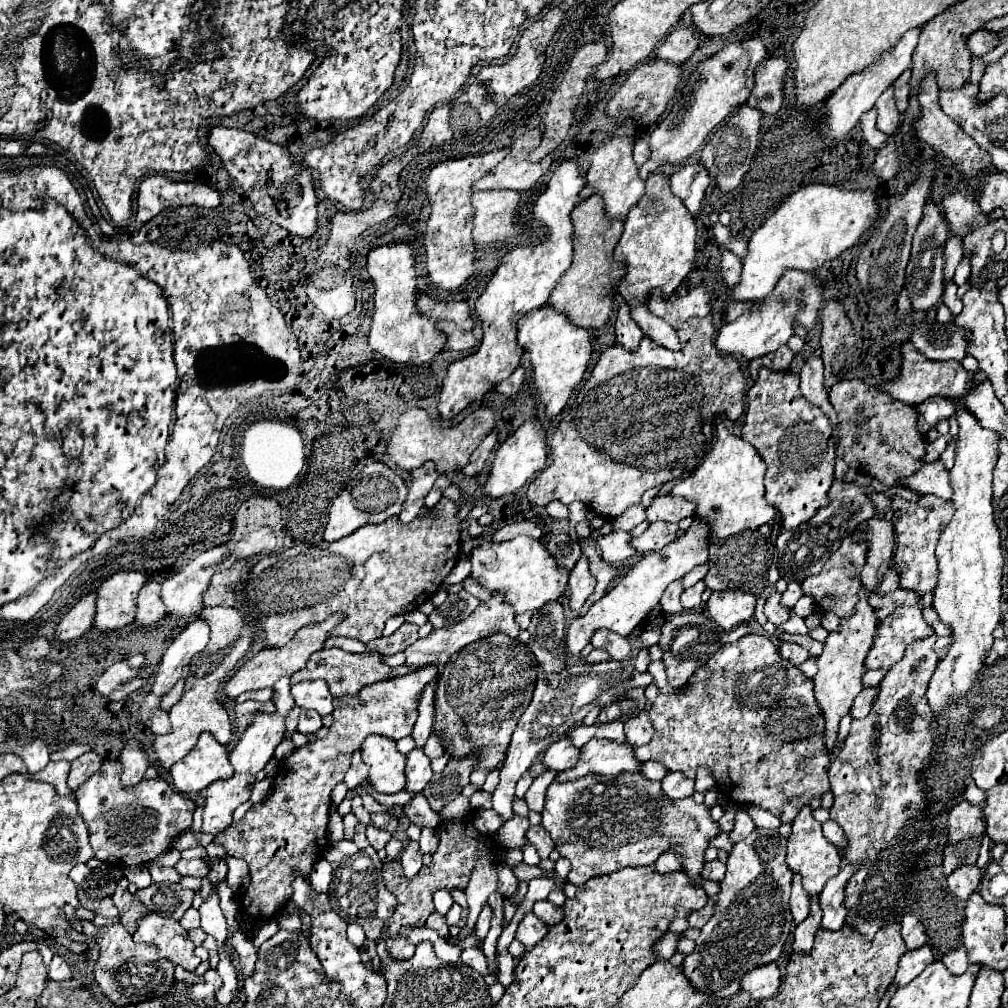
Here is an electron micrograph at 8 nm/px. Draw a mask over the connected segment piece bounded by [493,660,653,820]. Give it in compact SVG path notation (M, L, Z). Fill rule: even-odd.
M601 662L601 664L569 664L565 668L565 674L561 674L561 682L557 688L545 680L545 676L539 676L533 700L525 714L519 718L519 724L513 732L509 754L505 760L505 766L501 768L501 780L497 790L493 792L493 810L501 814L501 818L509 820L513 816L511 802L515 798L515 784L521 778L521 774L531 766L531 762L549 748L549 744L561 740L569 728L577 726L577 722L583 722L583 718L589 714L589 708L597 704L609 704L617 692L623 692L635 686L649 686L653 682L653 676L649 672L639 674L628 662Z

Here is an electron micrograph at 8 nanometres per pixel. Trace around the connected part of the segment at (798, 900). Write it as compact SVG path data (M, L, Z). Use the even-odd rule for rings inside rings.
M793 876L793 890L791 890L791 912L795 918L795 924L801 924L809 916L809 896L803 890L801 876Z

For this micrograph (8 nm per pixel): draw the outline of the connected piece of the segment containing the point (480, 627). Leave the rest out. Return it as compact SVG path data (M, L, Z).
M497 592L493 594L487 602L479 604L479 608L469 616L465 618L463 622L455 624L455 626L449 626L449 628L439 628L439 630L433 630L427 638L419 638L415 644L411 644L407 650L405 650L405 664L407 666L427 666L427 664L435 664L435 666L445 666L449 662L449 656L455 654L457 650L465 648L467 644L479 640L479 638L485 638L485 636L491 636L495 632L503 632L511 638L515 638L519 634L519 626L517 622L513 620L515 618L515 610L509 602L505 602L505 592Z

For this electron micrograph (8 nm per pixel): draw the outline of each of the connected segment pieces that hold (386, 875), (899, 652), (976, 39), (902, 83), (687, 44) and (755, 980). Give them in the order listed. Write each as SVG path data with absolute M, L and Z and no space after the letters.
M467 816L467 818L455 818L455 820L443 820L437 828L439 832L439 848L437 852L433 854L433 866L429 868L421 868L419 874L415 878L405 878L403 874L403 868L401 868L401 862L397 860L389 860L383 864L383 880L385 880L385 886L395 894L395 898L399 900L397 908L395 908L395 914L389 918L389 922L386 923L385 932L389 936L383 936L385 942L387 942L387 952L391 958L395 960L407 960L413 956L415 952L415 944L411 944L409 940L399 936L401 928L419 928L419 926L425 926L425 920L429 914L435 912L433 908L433 894L437 890L465 890L467 882L469 882L469 876L475 868L475 862L479 858L489 858L489 860L495 860L501 856L501 844L497 844L493 838L489 842L487 836L479 834L477 828L473 826L473 818L475 816Z
M921 606L893 610L893 614L887 616L875 632L875 642L865 658L865 668L893 668L903 658L909 642L931 634L933 628L925 622Z
M979 30L977 34L973 34L973 38L969 38L969 50L975 56L985 56L989 52L993 52L999 44L999 38L995 32L989 30Z
M907 70L905 74L901 74L901 78L897 78L897 82L893 84L895 88L895 98L897 98L897 108L899 110L907 110L907 104L909 104L909 78L911 78L911 72Z
M677 28L667 34L663 44L655 50L655 56L661 60L669 60L673 64L683 64L699 48L699 42L701 40L697 32L689 28Z
M775 962L759 966L757 970L751 970L741 980L741 988L751 994L751 1000L759 1002L765 998L773 998L779 992L781 986L781 970Z

